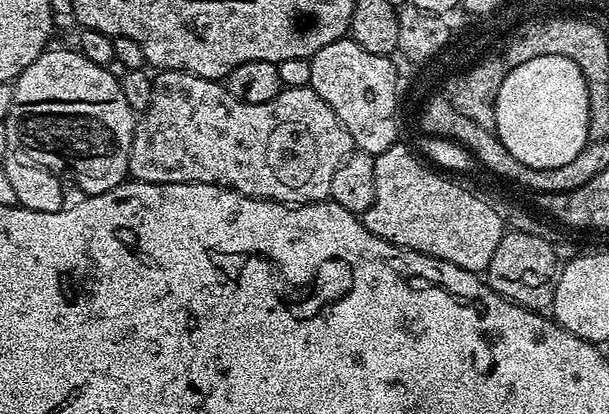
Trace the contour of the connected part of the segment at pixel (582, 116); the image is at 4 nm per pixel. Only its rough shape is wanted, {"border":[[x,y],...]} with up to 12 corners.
{"border":[[546,54],[506,74],[503,151],[566,166],[590,143],[588,87]]}

